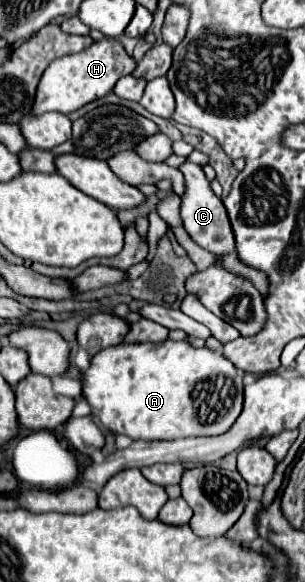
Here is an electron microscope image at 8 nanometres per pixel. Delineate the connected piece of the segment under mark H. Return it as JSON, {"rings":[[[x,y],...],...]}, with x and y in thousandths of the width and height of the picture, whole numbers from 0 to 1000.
{"rings":[[[338,65],[325,72],[305,72],[292,82],[233,93],[233,96],[207,96],[180,107],[161,110],[161,117],[141,124],[134,141],[121,148],[121,165],[115,165],[115,179],[102,196],[108,199],[134,199],[148,192],[200,192],[200,196],[226,196],[239,189],[259,189],[266,182],[292,179],[298,172],[318,172],[344,162],[357,162],[377,148],[377,141],[410,131],[430,127],[443,117],[443,103],[430,96],[416,96],[403,76],[384,65]]]}

